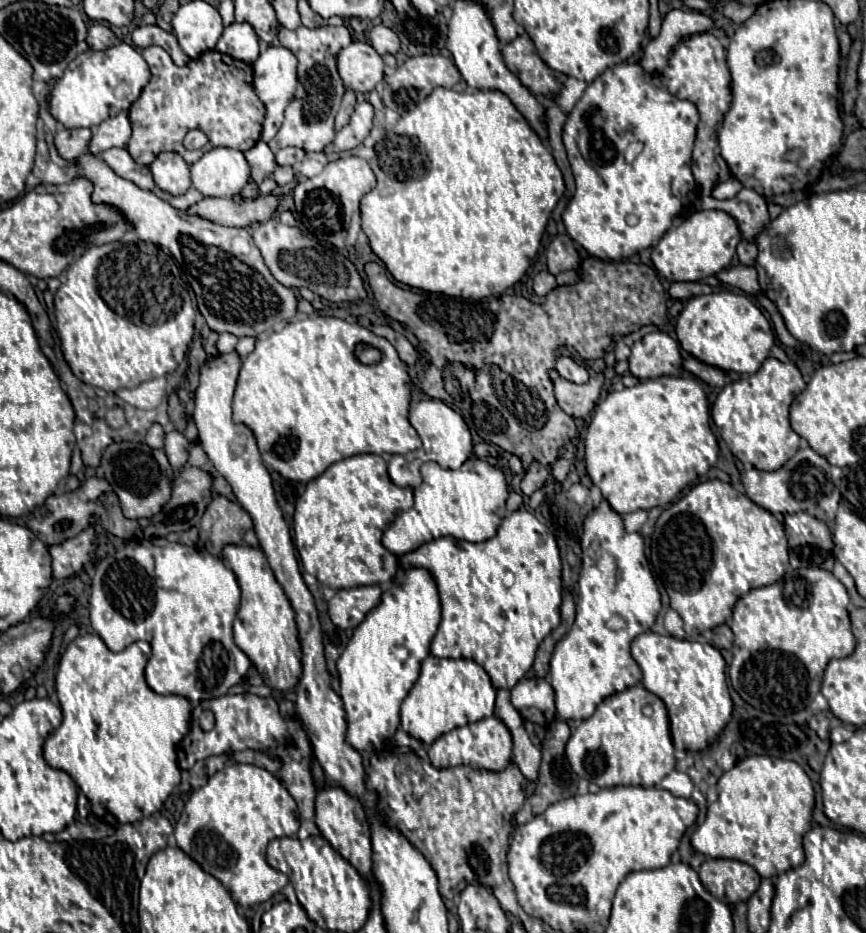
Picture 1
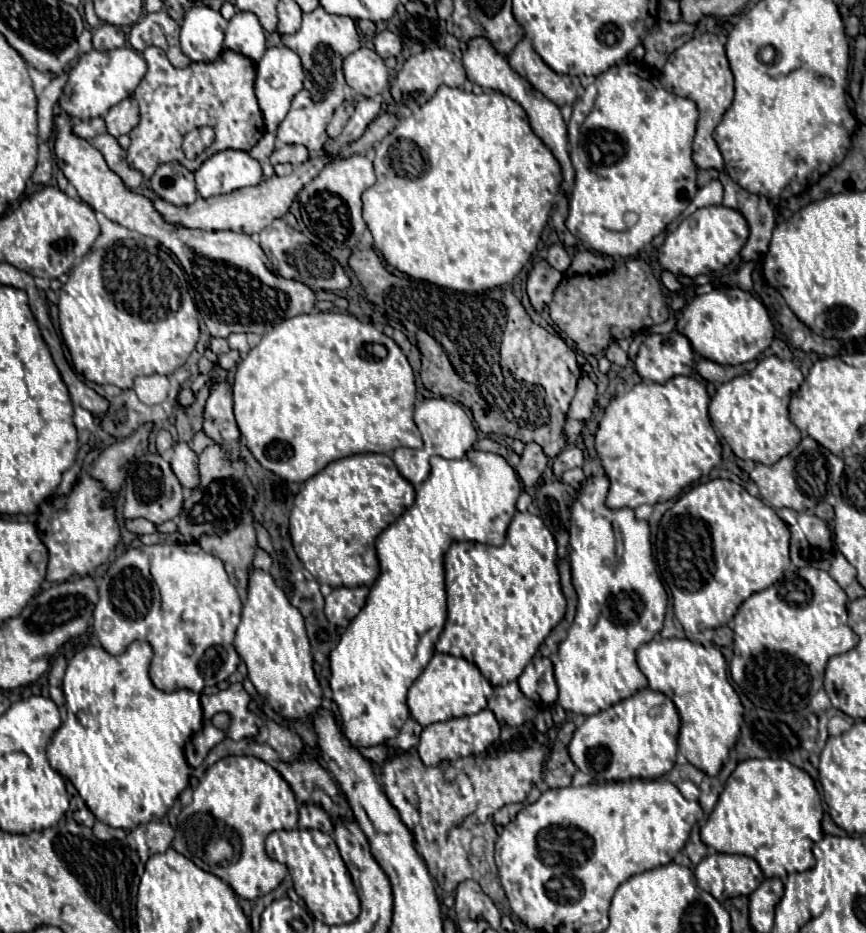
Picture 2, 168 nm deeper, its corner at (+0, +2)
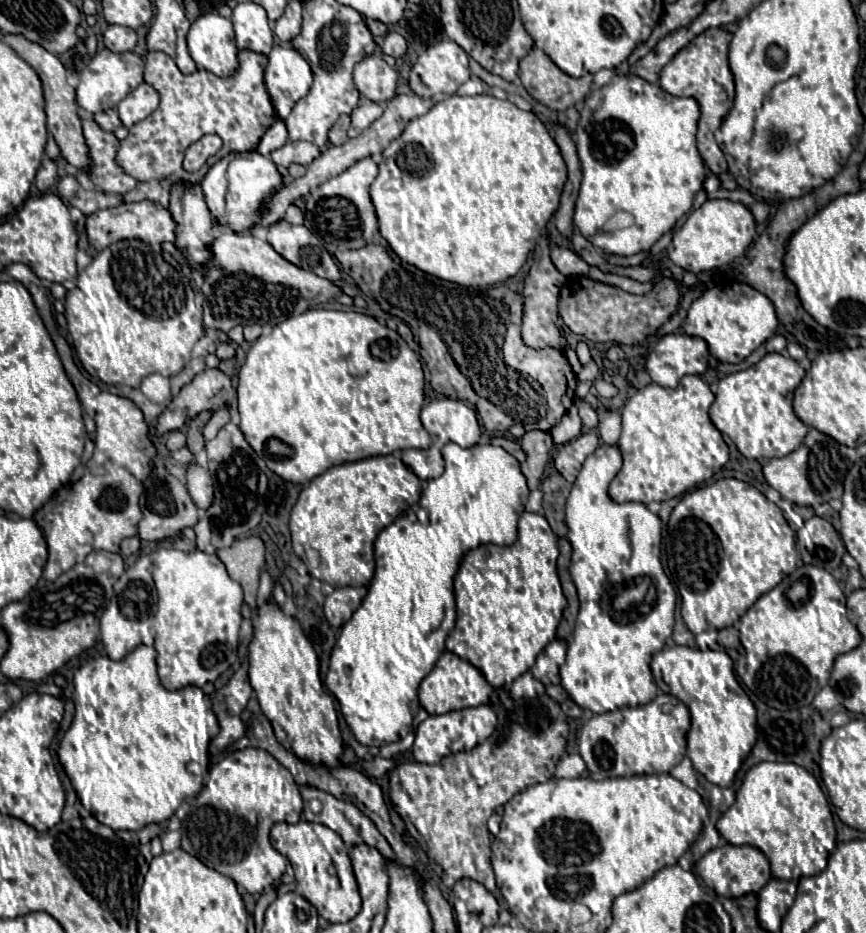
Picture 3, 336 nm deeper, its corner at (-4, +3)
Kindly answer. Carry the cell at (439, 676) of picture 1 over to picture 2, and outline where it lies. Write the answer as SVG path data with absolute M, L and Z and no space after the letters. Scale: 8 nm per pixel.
M436 652L428 662L426 670L408 690L408 706L416 722L422 726L430 726L434 722L444 722L458 716L470 716L486 708L488 696L492 694L490 682L480 674L480 670L466 662L464 658L456 658L450 654Z

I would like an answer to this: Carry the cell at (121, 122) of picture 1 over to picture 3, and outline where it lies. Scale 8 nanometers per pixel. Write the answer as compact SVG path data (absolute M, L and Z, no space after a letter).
M138 85L128 97L118 103L118 115L124 127L132 127L134 123L146 119L158 107L158 93L148 85Z

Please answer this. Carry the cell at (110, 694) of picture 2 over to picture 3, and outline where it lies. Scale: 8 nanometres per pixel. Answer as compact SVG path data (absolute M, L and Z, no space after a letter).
M138 645L122 661L112 661L110 657L94 657L92 661L82 665L74 673L74 703L76 703L76 713L74 713L70 729L64 733L64 737L60 741L58 759L60 759L62 767L64 767L64 771L68 773L70 781L72 781L72 787L76 789L82 805L86 809L90 807L90 813L100 823L108 825L110 829L132 829L132 831L138 831L138 829L142 829L142 827L146 827L150 823L162 823L162 821L170 819L174 815L174 811L178 809L178 805L182 803L182 799L192 797L192 795L196 795L202 789L203 776L208 771L210 764L208 746L210 741L219 732L216 716L213 710L210 709L210 699L206 695L202 695L202 689L198 689L198 687L184 687L182 691L168 691L168 689L164 689L160 685L158 673L156 673L156 649L154 647Z

